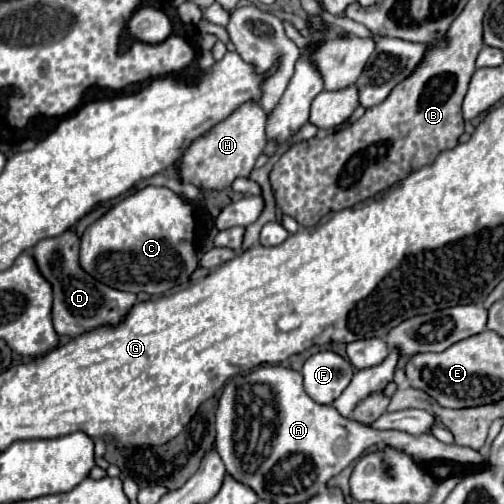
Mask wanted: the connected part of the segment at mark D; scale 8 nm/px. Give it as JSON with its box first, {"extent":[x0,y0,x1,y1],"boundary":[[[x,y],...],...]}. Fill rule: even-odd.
{"extent":[33,231,137,337],"boundary":[[[71,231],[39,241],[33,247],[33,257],[39,271],[53,287],[53,323],[59,335],[77,337],[103,325],[119,325],[137,303],[137,297],[133,293],[105,287],[79,267],[79,237]]]}

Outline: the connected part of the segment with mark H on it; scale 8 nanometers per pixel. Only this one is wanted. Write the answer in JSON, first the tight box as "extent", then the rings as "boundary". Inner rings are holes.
{"extent":[177,103,265,191],"boundary":[[[245,103],[233,111],[225,121],[217,123],[207,135],[199,137],[183,155],[177,165],[177,177],[183,183],[191,183],[199,189],[221,191],[231,187],[237,177],[249,177],[257,157],[263,153],[265,137],[265,111],[257,103]]]}

